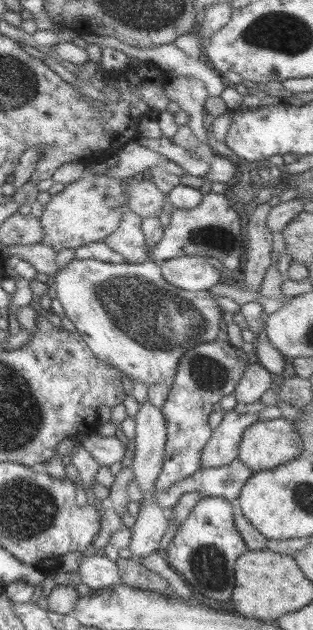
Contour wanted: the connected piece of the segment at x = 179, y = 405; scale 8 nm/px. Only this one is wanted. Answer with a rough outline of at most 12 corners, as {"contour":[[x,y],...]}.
{"contour":[[222,314],[214,341],[180,357],[160,406],[154,491],[199,468],[212,405],[245,367]]}

